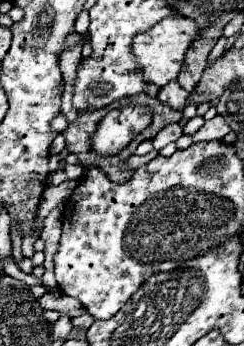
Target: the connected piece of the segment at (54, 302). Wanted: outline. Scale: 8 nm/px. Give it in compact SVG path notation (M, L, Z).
M59 291L47 292L37 300L44 310L56 310L68 314L71 318L86 312L86 308L75 298L69 297Z

